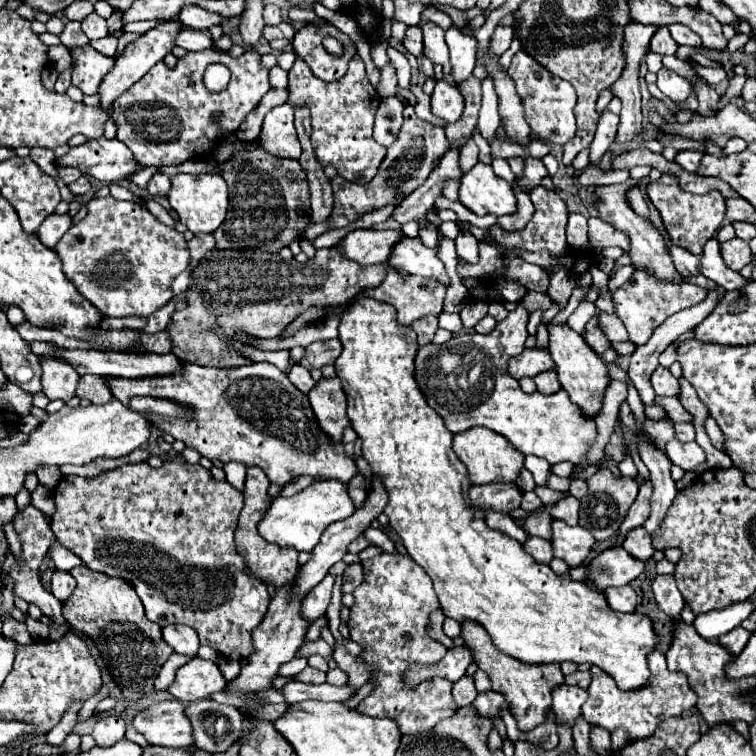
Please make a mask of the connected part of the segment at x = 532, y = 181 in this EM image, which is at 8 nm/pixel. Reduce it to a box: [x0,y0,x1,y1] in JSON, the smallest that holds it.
[515,158,547,192]

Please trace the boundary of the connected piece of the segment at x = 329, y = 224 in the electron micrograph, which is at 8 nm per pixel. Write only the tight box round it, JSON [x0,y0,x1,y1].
[303,104,449,240]

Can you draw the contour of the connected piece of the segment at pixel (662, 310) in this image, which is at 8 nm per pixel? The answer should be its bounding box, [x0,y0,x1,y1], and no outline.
[613,270,707,346]

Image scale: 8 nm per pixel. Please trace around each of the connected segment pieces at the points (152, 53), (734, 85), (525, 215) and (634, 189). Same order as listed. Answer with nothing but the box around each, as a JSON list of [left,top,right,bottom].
[[99,20,183,110],[717,75,747,110],[497,186,533,230],[627,186,649,218]]

